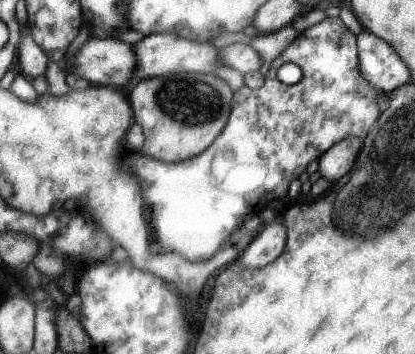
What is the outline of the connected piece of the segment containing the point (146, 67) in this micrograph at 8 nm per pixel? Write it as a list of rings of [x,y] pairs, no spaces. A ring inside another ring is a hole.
[[[161,34],[145,36],[141,41],[133,44],[131,50],[135,52],[135,70],[131,74],[131,78],[127,80],[125,89],[128,92],[139,84],[141,81],[146,81],[147,78],[155,78],[161,74],[171,73],[203,73],[222,78],[234,90],[241,89],[245,85],[245,75],[238,70],[226,67],[220,59],[220,50],[213,45],[212,41],[204,43],[197,40],[191,40],[185,37],[177,36],[176,34]]]

